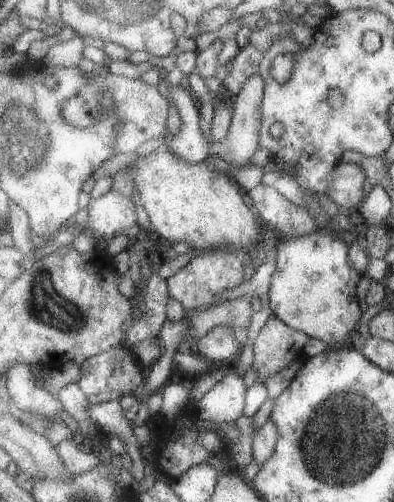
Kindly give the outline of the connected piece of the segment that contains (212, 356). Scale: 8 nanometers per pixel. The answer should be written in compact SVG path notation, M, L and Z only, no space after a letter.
M218 325L198 342L200 354L214 365L240 356L244 345L238 337L238 330L228 325Z

